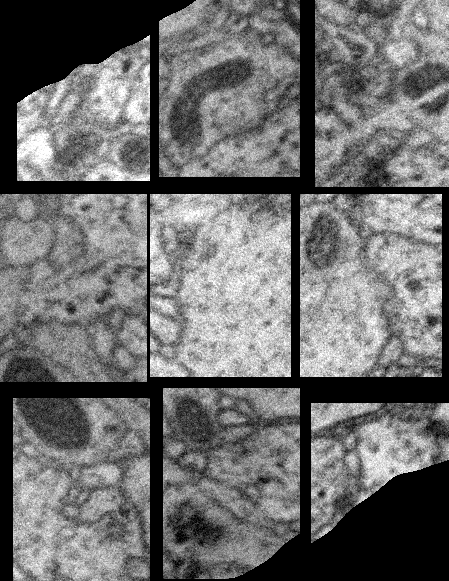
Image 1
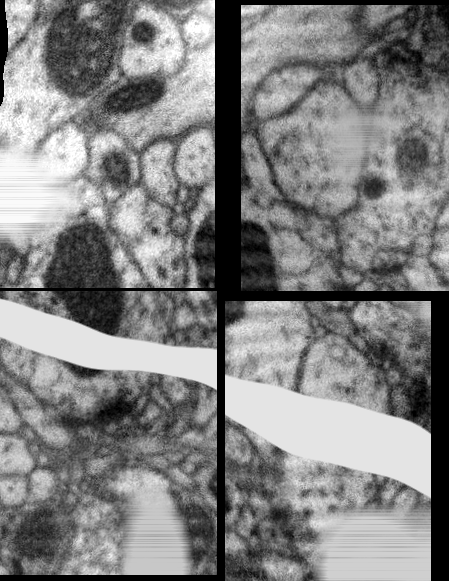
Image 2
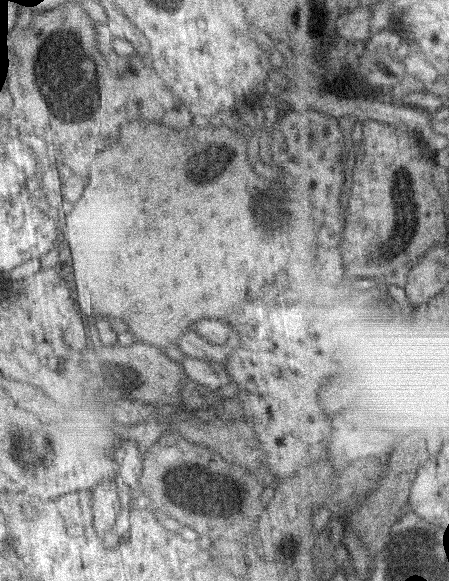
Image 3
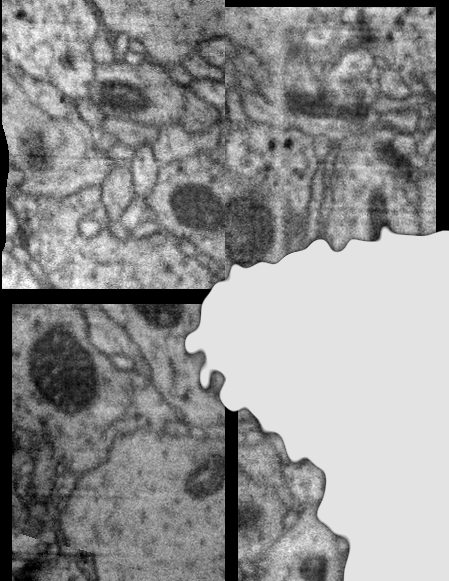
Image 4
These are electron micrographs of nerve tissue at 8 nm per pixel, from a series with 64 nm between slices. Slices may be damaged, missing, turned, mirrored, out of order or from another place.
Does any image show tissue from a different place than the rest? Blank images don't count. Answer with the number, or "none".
2

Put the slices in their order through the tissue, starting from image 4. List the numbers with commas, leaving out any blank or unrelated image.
4, 3, 1

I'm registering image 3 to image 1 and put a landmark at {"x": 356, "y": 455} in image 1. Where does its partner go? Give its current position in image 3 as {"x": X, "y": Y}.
{"x": 37, "y": 265}

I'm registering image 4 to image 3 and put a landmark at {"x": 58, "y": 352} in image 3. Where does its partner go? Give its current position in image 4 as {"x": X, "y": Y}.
{"x": 71, "y": 48}

